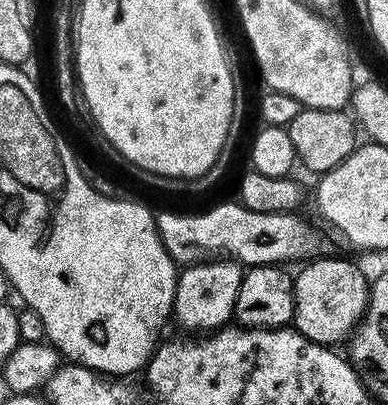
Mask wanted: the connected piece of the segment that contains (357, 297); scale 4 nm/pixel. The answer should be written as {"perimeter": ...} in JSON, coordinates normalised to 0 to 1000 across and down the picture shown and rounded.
{"perimeter":[[[838,632],[807,637],[784,654],[776,674],[755,681],[755,743],[760,765],[755,768],[753,807],[763,810],[802,844],[840,854],[869,854],[869,847],[897,842],[910,827],[910,812],[930,793],[941,775],[941,758],[951,743],[954,694],[941,691],[941,681],[899,642],[876,642],[869,632]]]}

